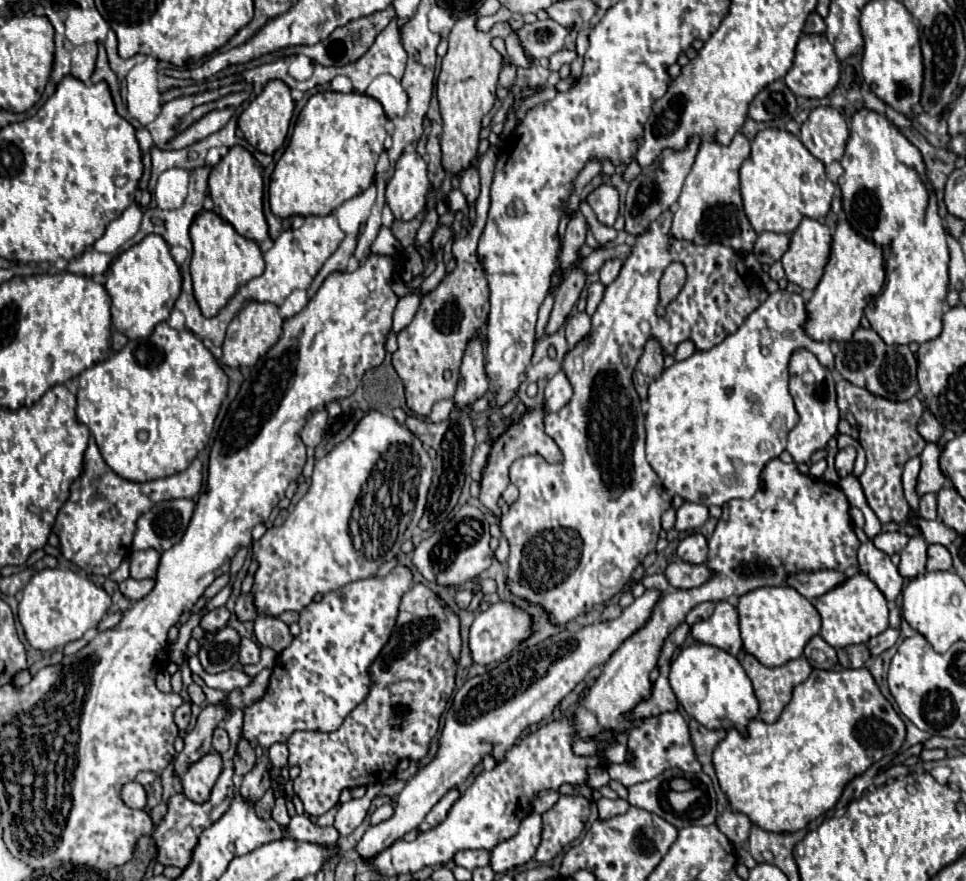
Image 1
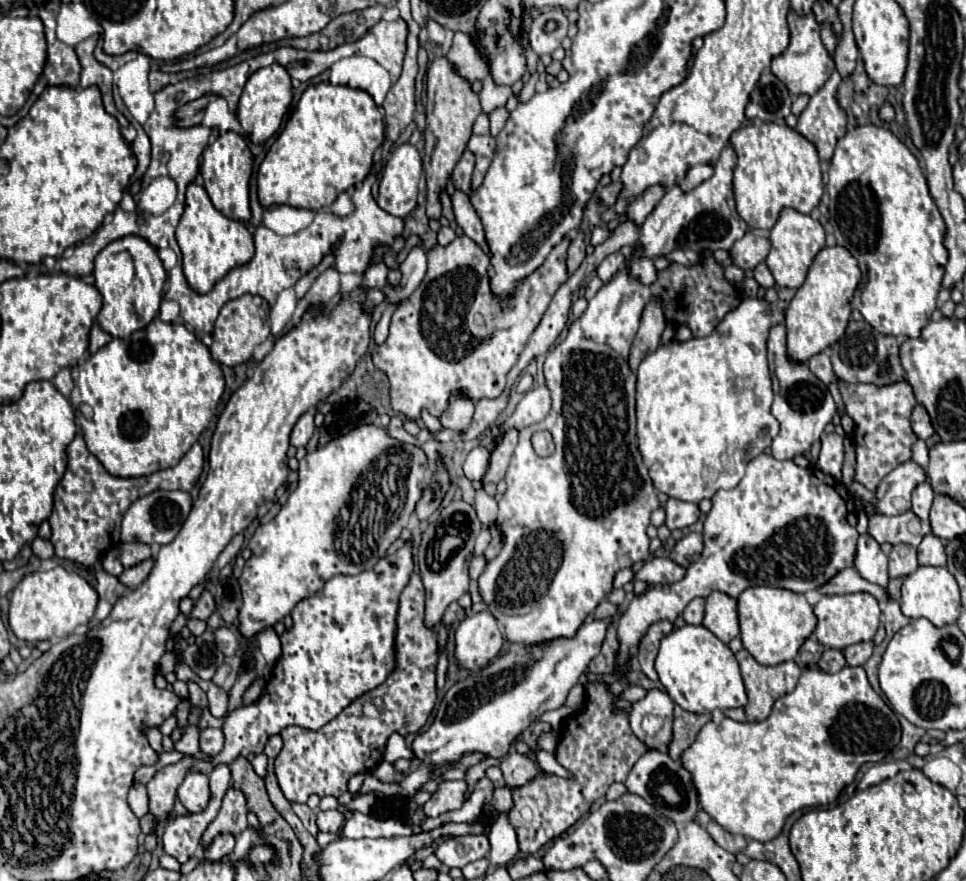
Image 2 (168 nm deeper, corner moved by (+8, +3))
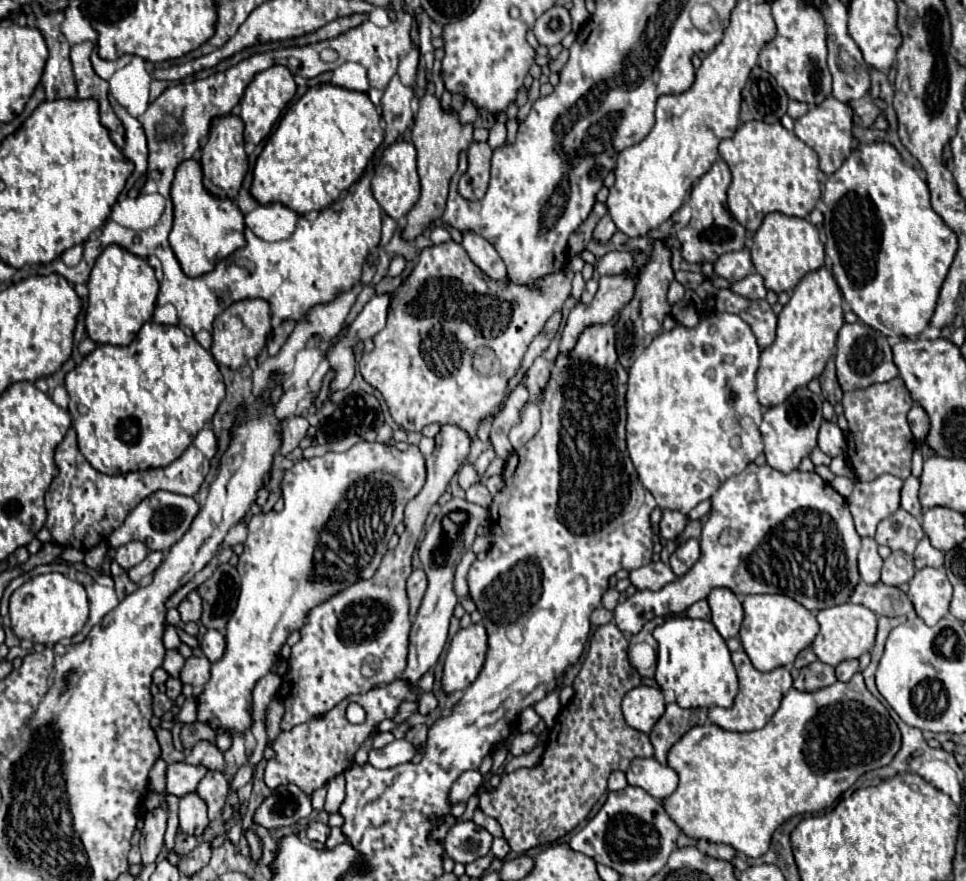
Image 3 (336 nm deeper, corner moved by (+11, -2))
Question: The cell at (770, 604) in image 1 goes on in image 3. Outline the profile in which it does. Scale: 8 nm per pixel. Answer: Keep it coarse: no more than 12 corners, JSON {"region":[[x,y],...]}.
{"region":[[785,594],[745,596],[741,642],[753,666],[793,664],[819,632]]}

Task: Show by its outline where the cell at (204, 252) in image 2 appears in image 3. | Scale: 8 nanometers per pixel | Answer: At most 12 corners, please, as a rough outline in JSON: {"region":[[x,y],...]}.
{"region":[[179,164],[169,244],[187,276],[211,272],[247,244],[233,200]]}

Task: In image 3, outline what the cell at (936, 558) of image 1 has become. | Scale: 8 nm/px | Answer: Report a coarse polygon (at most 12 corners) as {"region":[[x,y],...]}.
{"region":[[927,536],[913,552],[915,568],[941,568],[943,552],[933,548]]}

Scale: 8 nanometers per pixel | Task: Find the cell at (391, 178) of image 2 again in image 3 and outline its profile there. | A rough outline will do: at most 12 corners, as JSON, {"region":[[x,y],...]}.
{"region":[[415,146],[385,148],[371,192],[403,218],[419,198]]}

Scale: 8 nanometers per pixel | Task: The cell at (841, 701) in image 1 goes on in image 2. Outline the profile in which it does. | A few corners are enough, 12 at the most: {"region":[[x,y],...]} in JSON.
{"region":[[862,667],[804,669],[766,721],[680,755],[700,809],[766,843],[900,743]]}

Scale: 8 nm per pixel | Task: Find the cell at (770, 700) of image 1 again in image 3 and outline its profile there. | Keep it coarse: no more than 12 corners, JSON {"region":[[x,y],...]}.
{"region":[[733,652],[739,694],[731,708],[711,708],[723,730],[763,728],[793,686],[787,668],[759,672]]}

